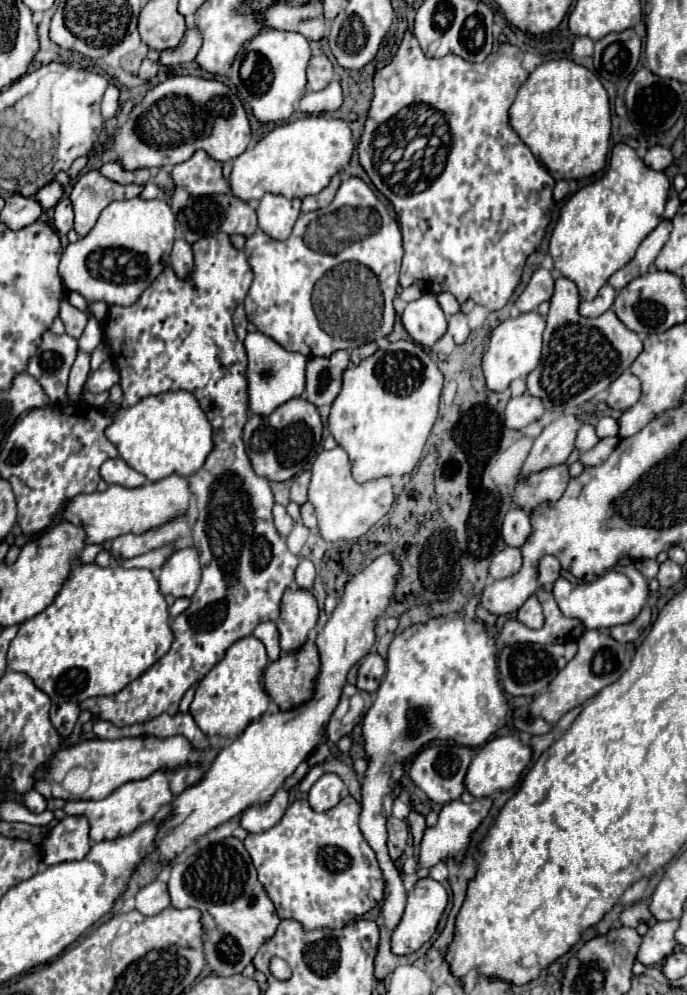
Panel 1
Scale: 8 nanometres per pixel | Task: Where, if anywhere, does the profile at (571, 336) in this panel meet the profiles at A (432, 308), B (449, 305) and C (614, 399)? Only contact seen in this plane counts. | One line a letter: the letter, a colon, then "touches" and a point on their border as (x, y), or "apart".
A: apart
B: apart
C: touches (617, 377)

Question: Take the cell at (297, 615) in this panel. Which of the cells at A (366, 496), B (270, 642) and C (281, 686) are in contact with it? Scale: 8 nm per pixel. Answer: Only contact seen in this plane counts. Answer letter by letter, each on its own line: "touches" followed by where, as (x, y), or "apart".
A: apart
B: touches (278, 636)
C: touches (296, 648)

